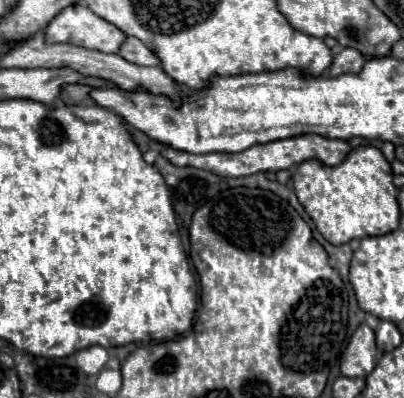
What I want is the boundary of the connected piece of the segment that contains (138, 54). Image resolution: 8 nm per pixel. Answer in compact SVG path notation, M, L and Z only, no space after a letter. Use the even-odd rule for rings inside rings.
M126 37L126 41L122 43L118 55L124 57L126 61L136 63L136 65L148 65L148 67L160 65L158 57L140 39L136 39L136 37Z

